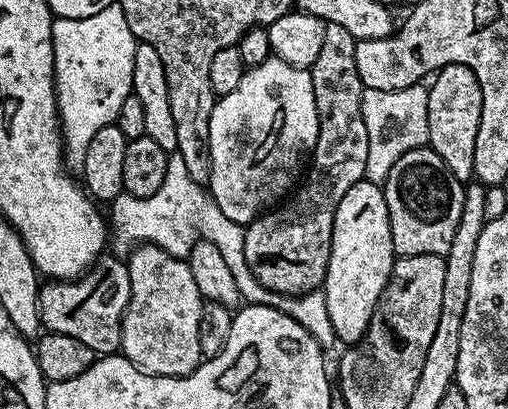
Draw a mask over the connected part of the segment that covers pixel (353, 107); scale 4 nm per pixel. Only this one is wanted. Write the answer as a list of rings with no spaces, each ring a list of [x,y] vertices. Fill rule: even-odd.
[[[327,23],[324,46],[308,70],[316,97],[318,136],[305,172],[306,180],[285,202],[244,227],[244,257],[248,260],[248,269],[252,269],[260,285],[281,295],[303,295],[325,284],[332,225],[340,197],[344,197],[352,185],[363,182],[368,165],[368,125],[364,125],[364,88],[360,73],[356,73],[354,35],[348,33],[344,25]]]

